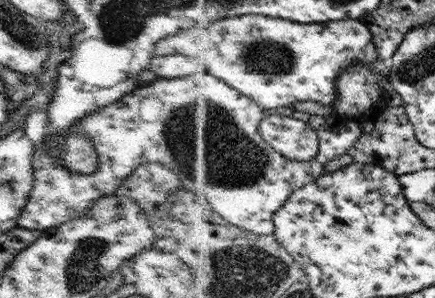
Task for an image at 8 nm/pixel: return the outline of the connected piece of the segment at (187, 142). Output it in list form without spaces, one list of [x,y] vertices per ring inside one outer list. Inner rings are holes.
[[[198,74],[198,76],[188,75],[186,78],[172,78],[172,80],[166,80],[166,78],[158,78],[154,81],[154,84],[144,85],[143,87],[138,88],[138,86],[130,93],[124,95],[120,100],[117,100],[114,104],[109,104],[104,108],[97,108],[85,116],[81,116],[76,121],[76,125],[72,127],[72,133],[84,133],[89,136],[97,155],[99,156],[99,165],[98,168],[92,174],[82,174],[71,175],[68,171],[68,168],[65,168],[61,158],[59,157],[59,146],[61,142],[71,134],[51,134],[46,136],[43,139],[43,142],[40,144],[35,144],[35,151],[33,152],[33,163],[34,167],[34,180],[33,180],[33,189],[30,192],[28,202],[24,205],[22,212],[17,220],[17,226],[22,227],[28,230],[39,230],[43,232],[45,229],[50,227],[56,227],[59,224],[64,224],[65,221],[68,221],[72,218],[78,216],[84,216],[93,205],[95,200],[102,198],[103,196],[110,196],[115,194],[115,190],[124,182],[124,179],[132,174],[132,171],[139,167],[140,165],[146,164],[147,162],[157,162],[170,167],[172,170],[175,170],[179,176],[182,187],[188,189],[192,192],[198,192],[198,196],[202,198],[204,193],[214,210],[220,213],[227,221],[230,221],[234,225],[239,227],[244,227],[253,233],[258,233],[261,235],[271,235],[276,232],[276,223],[275,216],[278,214],[279,210],[290,200],[291,196],[295,194],[296,191],[299,191],[301,188],[307,187],[308,184],[316,182],[319,178],[322,178],[326,172],[326,164],[330,164],[332,160],[336,158],[342,158],[344,154],[349,154],[349,152],[356,146],[356,143],[364,136],[365,134],[365,123],[364,119],[359,116],[352,118],[349,115],[342,115],[340,112],[332,112],[329,116],[310,116],[306,112],[300,112],[294,107],[284,107],[279,108],[278,110],[268,110],[266,107],[260,106],[252,97],[246,96],[243,92],[240,92],[238,88],[234,88],[231,84],[228,84],[227,81],[222,80],[219,76],[214,76],[213,74]],[[274,114],[280,114],[285,116],[290,116],[291,118],[296,118],[310,124],[318,133],[321,138],[321,151],[315,160],[302,161],[302,160],[290,160],[287,156],[284,156],[282,152],[278,152],[260,133],[260,128],[264,120],[268,119]]]

